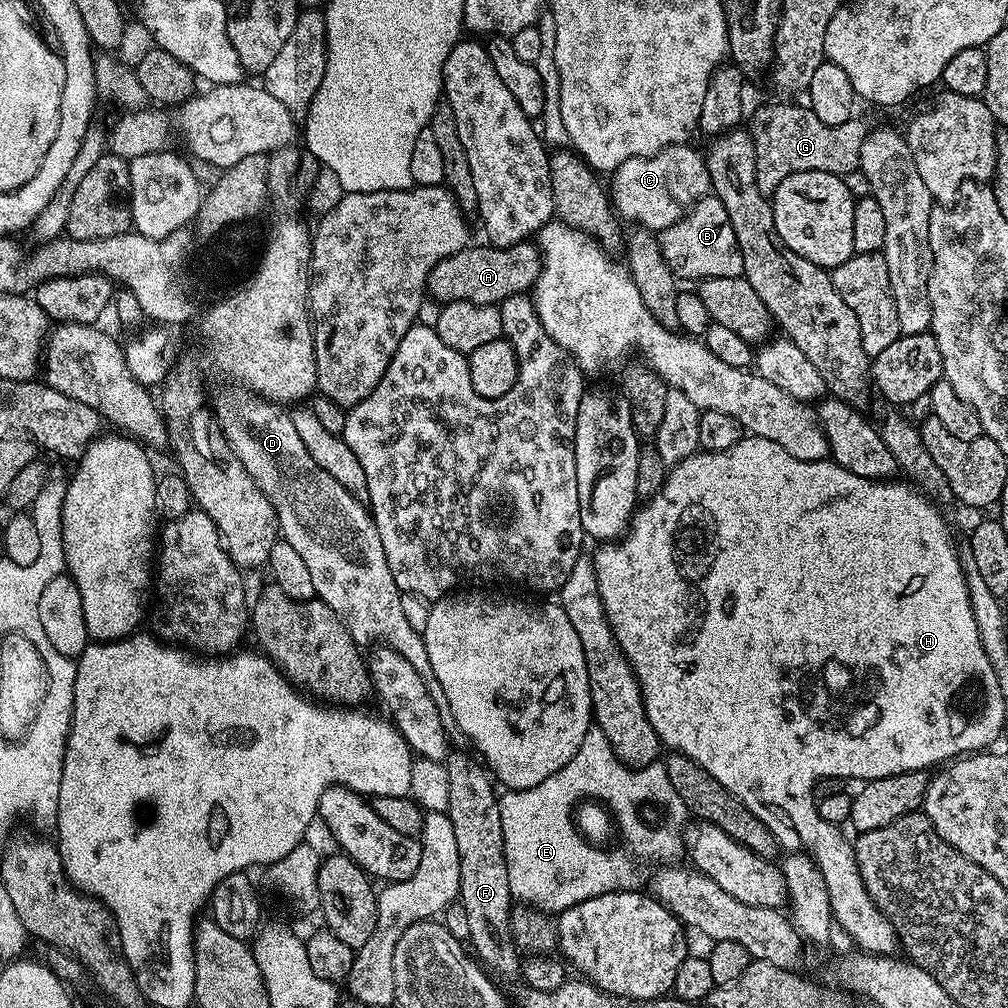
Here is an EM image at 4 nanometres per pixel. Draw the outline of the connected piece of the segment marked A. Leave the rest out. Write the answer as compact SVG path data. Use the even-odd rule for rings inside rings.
M533 241L516 243L508 248L483 247L466 247L432 268L428 275L427 295L434 296L444 304L470 301L476 305L497 305L507 297L523 295L535 287L538 274L541 273L541 254Z

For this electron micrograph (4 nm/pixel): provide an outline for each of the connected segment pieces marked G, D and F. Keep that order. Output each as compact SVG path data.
M764 104L752 116L750 131L756 155L758 190L762 190L762 194L769 198L774 194L774 190L778 190L782 178L790 178L790 174L806 170L822 170L843 177L860 167L860 155L864 141L868 138L869 125L864 125L859 118L853 118L842 122L842 126L826 126L826 122L819 120L818 114L814 114L811 108L800 104Z
M228 386L216 396L216 420L232 447L235 459L254 478L254 482L266 494L266 498L276 511L276 523L279 535L306 561L310 575L314 582L316 595L323 604L331 608L343 610L348 608L346 623L352 640L357 646L365 646L371 640L377 640L377 645L393 648L426 682L426 690L430 690L430 698L438 710L438 718L442 722L449 737L460 736L460 728L454 722L454 714L450 714L450 706L446 702L446 694L442 686L438 686L438 678L434 678L434 670L430 666L430 658L426 654L424 637L415 632L406 623L402 614L401 590L394 582L394 574L390 574L390 566L386 562L386 550L382 550L382 538L378 538L376 523L372 520L371 511L366 507L365 501L357 493L346 490L342 482L330 478L326 470L322 470L314 458L310 458L310 450L302 446L302 438L298 438L298 430L294 430L291 415L281 405L273 404L255 392L242 386Z
M449 751L446 767L450 778L447 814L458 841L458 898L466 910L466 922L470 926L468 940L471 951L478 957L479 963L489 969L512 972L516 968L517 971L518 949L512 935L514 897L510 890L510 874L506 870L506 850L502 838L502 814L497 785L487 767L478 762L475 764L464 752Z

